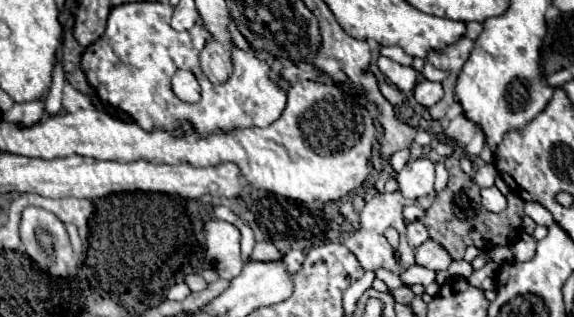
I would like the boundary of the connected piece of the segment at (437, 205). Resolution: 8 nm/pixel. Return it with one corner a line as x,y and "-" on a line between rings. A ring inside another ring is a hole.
448,157
444,161
450,179
444,191
440,191
434,199
434,203
430,205
430,209
426,211
422,223
426,225
430,237
434,241
438,241
440,245
446,247
446,251
452,255
452,259
460,261
464,257
466,247
474,245
478,249
490,251
496,245
510,245
514,239
518,239
518,235
522,233
522,217
525,216
524,204
525,201
510,192
507,196
507,207
502,213
492,213
486,211
480,203
480,187
472,181
470,175
466,175
460,169
460,163
456,157

